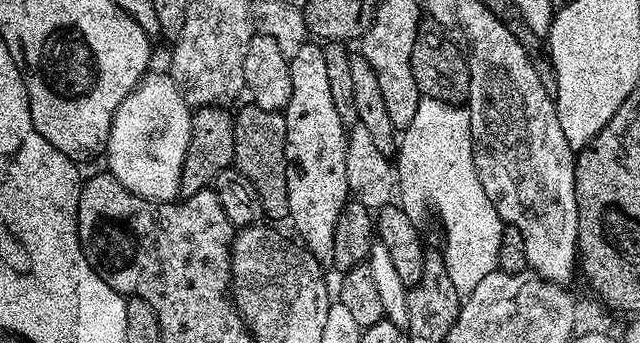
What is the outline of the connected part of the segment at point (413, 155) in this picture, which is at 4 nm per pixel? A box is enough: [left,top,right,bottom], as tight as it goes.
[397,96,505,294]

